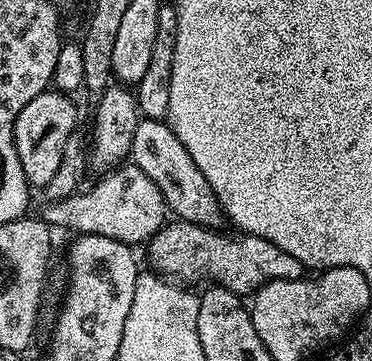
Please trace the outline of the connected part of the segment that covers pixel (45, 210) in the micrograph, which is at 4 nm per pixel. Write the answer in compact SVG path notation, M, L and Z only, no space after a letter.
M130 162L98 177L91 189L80 191L68 200L45 200L37 212L48 227L75 231L85 236L104 236L122 244L142 245L156 236L168 219L167 204L161 190L137 165Z

